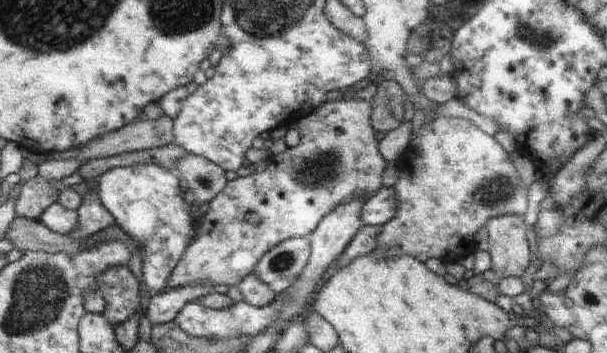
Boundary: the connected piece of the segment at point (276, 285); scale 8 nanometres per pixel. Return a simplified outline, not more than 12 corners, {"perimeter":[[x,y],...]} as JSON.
{"perimeter":[[307,236],[289,238],[267,251],[257,274],[277,295],[308,264]]}

